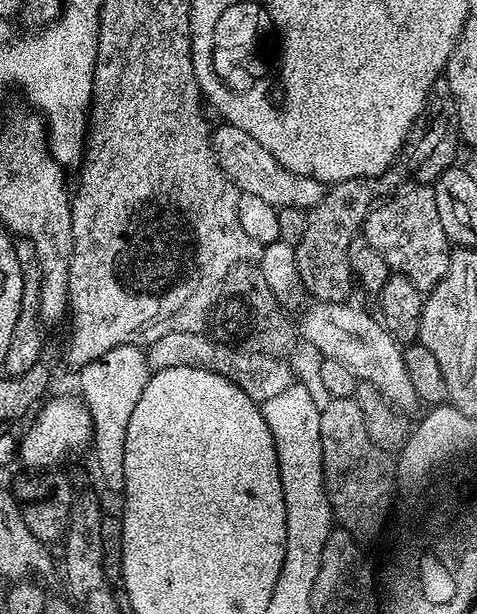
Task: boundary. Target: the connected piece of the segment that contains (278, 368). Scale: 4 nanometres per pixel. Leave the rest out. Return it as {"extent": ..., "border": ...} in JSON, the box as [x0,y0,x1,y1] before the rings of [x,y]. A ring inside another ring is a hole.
{"extent":[146,331,294,405],"border":[[[171,331],[158,337],[153,343],[147,344],[146,358],[149,368],[157,371],[175,367],[193,367],[218,373],[226,377],[226,381],[238,385],[238,389],[242,389],[246,397],[261,405],[270,401],[270,397],[278,397],[282,389],[286,389],[294,382],[294,375],[284,359],[270,357],[266,353],[242,351],[239,347],[219,342],[211,334],[199,331]]]}

